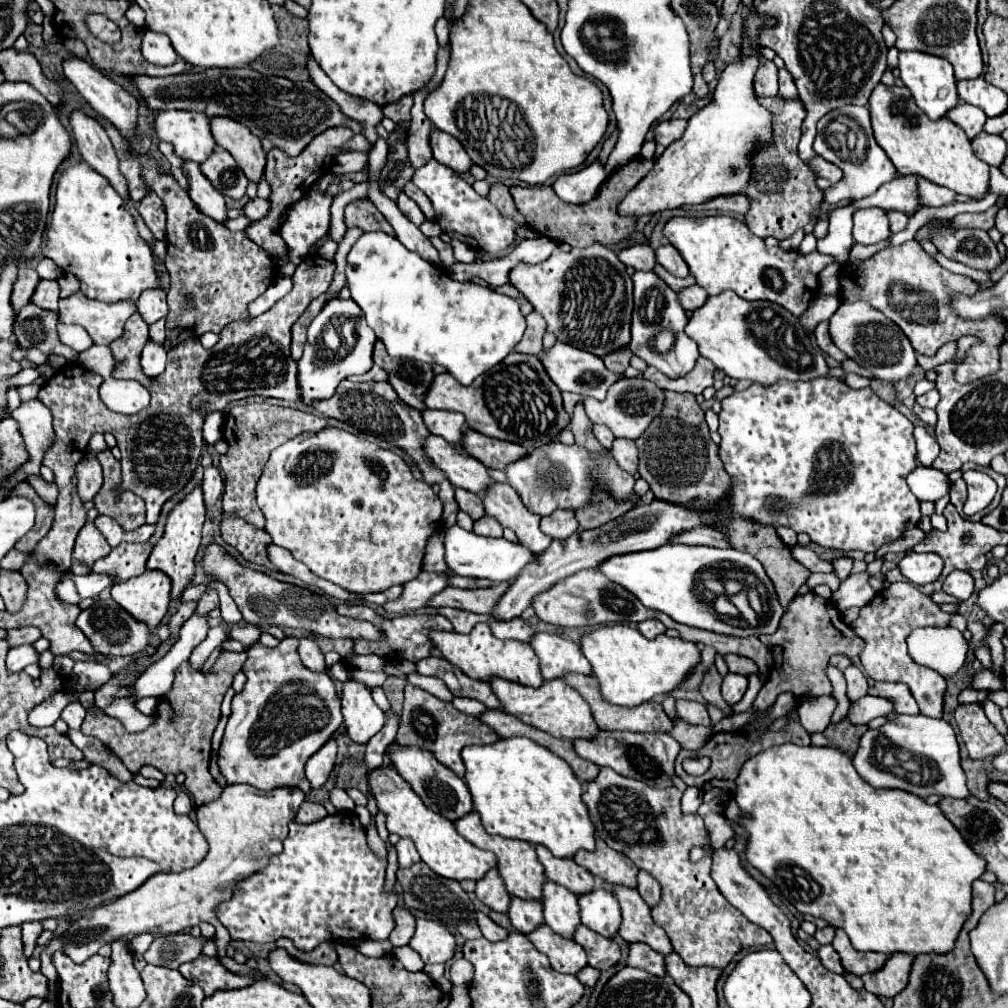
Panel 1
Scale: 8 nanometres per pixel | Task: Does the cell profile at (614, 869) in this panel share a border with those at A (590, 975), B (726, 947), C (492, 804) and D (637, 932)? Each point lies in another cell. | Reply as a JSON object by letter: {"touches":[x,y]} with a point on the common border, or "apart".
{"A":"apart","B":{"touches":[617,851]},"C":{"touches":[587,849]},"D":{"touches":[625,885]}}

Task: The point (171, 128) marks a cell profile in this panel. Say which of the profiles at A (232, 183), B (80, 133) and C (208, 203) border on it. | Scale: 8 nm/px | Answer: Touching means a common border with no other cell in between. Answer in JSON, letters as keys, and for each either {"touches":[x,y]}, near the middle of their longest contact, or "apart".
{"A":{"touches":[208,157]},"B":"apart","C":{"touches":[192,160]}}

